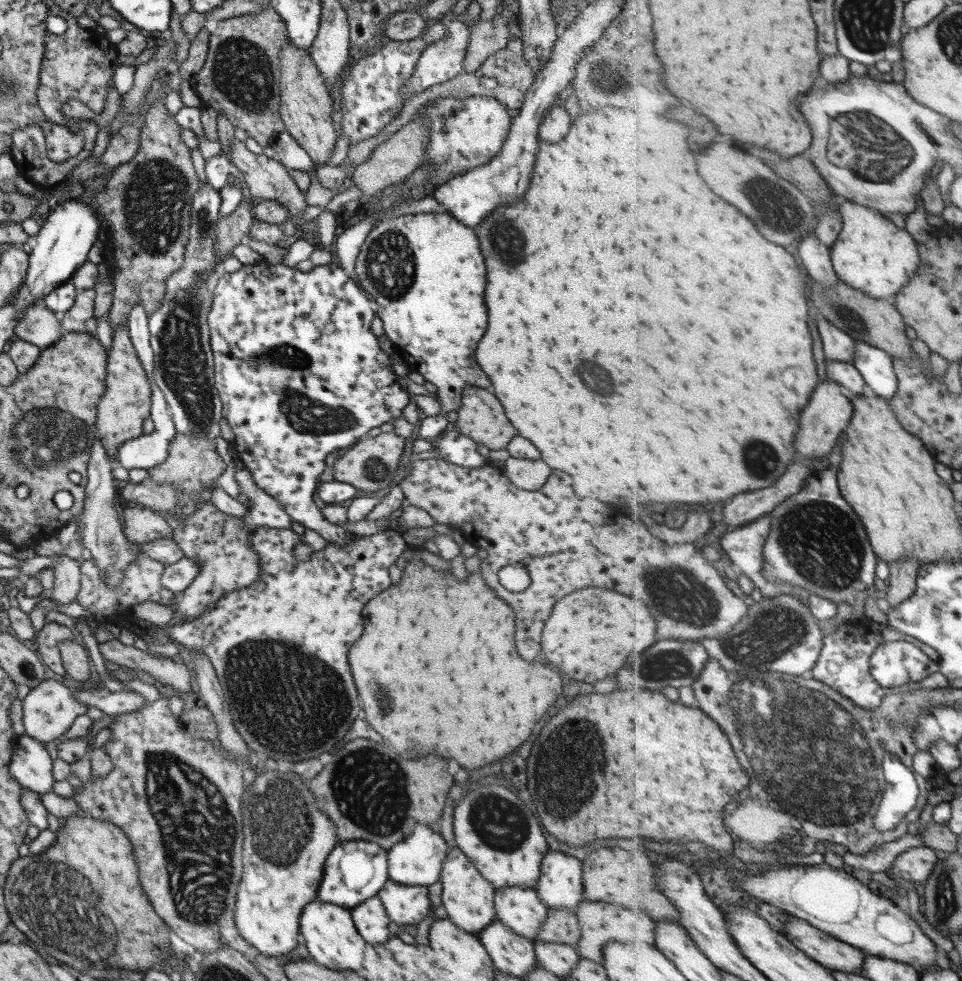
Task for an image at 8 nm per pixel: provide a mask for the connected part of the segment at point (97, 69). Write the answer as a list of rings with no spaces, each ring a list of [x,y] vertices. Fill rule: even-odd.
[[[55,3],[48,8],[47,14],[60,16],[67,27],[62,34],[51,33],[49,38],[45,38],[45,51],[42,55],[47,58],[41,59],[39,85],[35,92],[37,107],[41,110],[43,119],[61,126],[65,123],[61,116],[61,107],[69,100],[77,100],[95,115],[99,115],[103,111],[107,89],[118,67],[114,45],[110,45],[102,33],[79,27],[76,17]]]

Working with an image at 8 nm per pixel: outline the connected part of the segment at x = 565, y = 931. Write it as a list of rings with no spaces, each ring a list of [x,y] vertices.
[[[548,908],[535,940],[566,944],[575,949],[580,934],[578,920],[573,912],[569,909]]]

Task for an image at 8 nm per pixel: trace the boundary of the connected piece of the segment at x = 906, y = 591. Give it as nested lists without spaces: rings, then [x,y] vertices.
[[[906,560],[890,564],[889,568],[890,583],[884,595],[891,608],[897,608],[915,594],[921,566],[919,560]]]

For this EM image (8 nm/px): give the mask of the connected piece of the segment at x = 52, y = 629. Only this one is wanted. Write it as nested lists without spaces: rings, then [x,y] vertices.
[[[45,623],[37,632],[35,652],[39,653],[43,664],[59,676],[64,676],[64,668],[58,651],[58,644],[63,641],[73,641],[71,630],[55,623]]]

